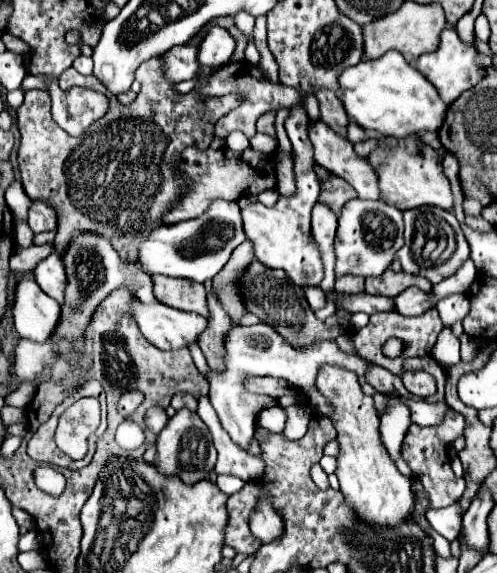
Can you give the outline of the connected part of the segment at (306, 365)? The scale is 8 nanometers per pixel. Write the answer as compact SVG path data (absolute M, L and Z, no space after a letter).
M256 324L256 326L232 326L224 338L224 350L222 350L222 360L224 360L224 370L216 372L216 370L208 370L206 380L210 384L210 404L214 406L214 410L220 416L220 422L224 426L224 430L230 434L230 438L246 448L250 438L256 432L256 416L262 410L278 405L274 399L266 399L262 394L252 394L246 390L246 378L250 376L276 376L276 378L284 378L292 384L296 384L298 388L306 388L310 390L310 406L312 410L316 410L316 414L320 416L328 416L332 412L330 404L318 394L314 380L316 380L316 372L320 368L320 364L334 364L334 366L342 366L346 370L356 372L358 376L364 374L366 366L370 364L368 360L360 358L360 356L348 356L344 354L336 342L318 342L310 348L302 348L296 350L292 348L284 338L280 338L280 334L272 328L272 326L264 326L264 324Z

